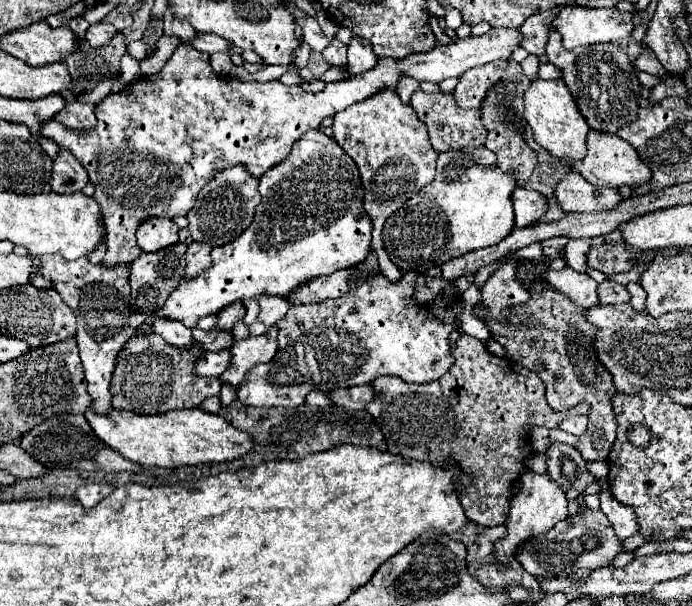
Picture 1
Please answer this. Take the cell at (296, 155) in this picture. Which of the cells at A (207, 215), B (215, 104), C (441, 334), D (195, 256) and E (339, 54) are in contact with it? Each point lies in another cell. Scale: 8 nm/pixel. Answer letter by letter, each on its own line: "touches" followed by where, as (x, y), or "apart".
A: touches (251, 220)
B: touches (288, 153)
C: touches (364, 258)
D: touches (206, 267)
E: apart

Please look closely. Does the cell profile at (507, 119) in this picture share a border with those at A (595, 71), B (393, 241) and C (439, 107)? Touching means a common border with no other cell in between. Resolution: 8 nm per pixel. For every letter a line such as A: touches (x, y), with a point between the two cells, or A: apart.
A: apart
B: touches (498, 167)
C: touches (484, 125)

